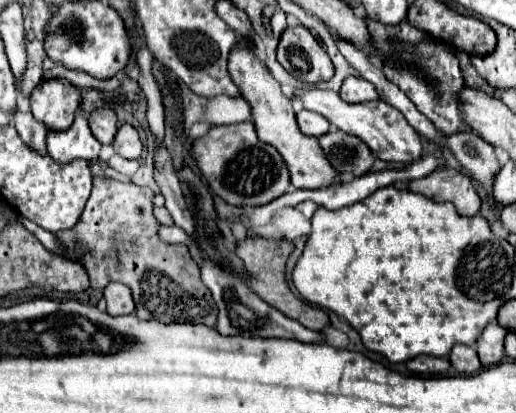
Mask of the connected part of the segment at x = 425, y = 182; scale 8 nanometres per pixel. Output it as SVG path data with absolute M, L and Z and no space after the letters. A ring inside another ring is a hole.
M437 168L433 174L411 180L411 192L419 192L433 202L451 202L461 216L475 216L481 208L481 198L469 176L453 168Z

